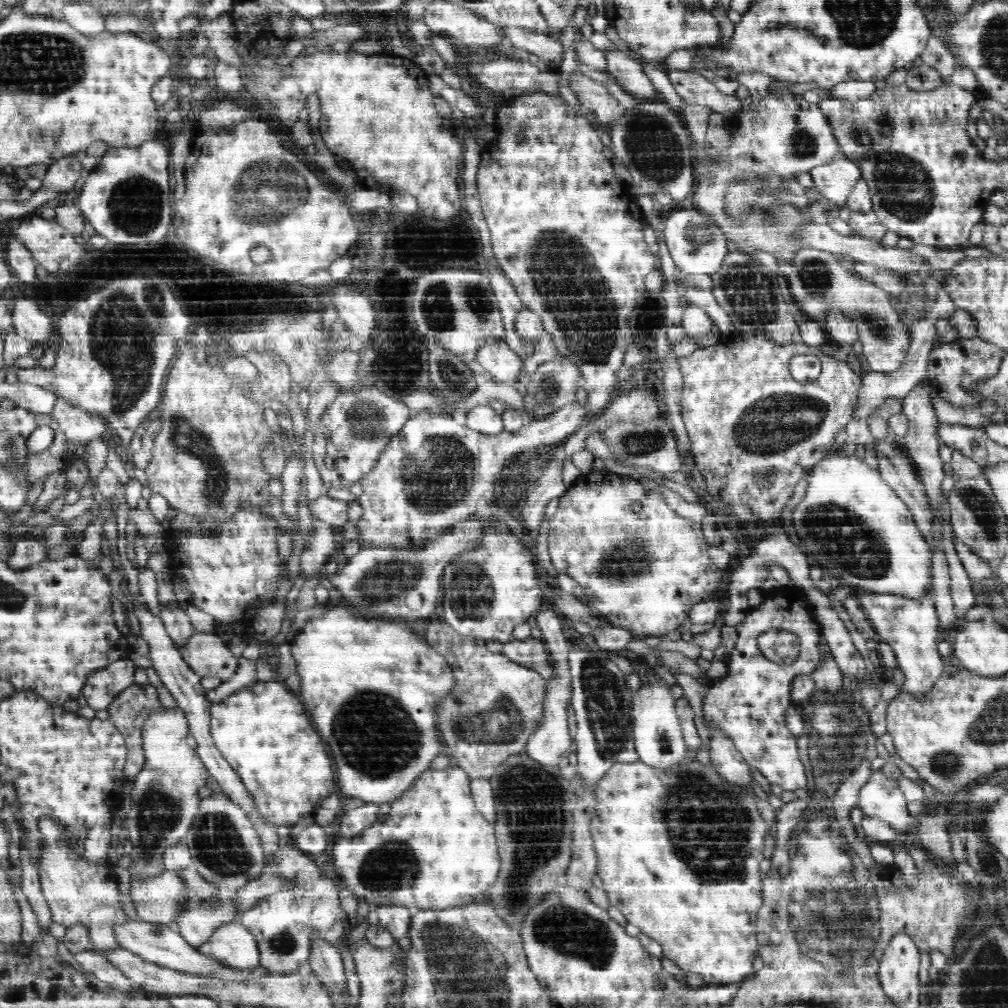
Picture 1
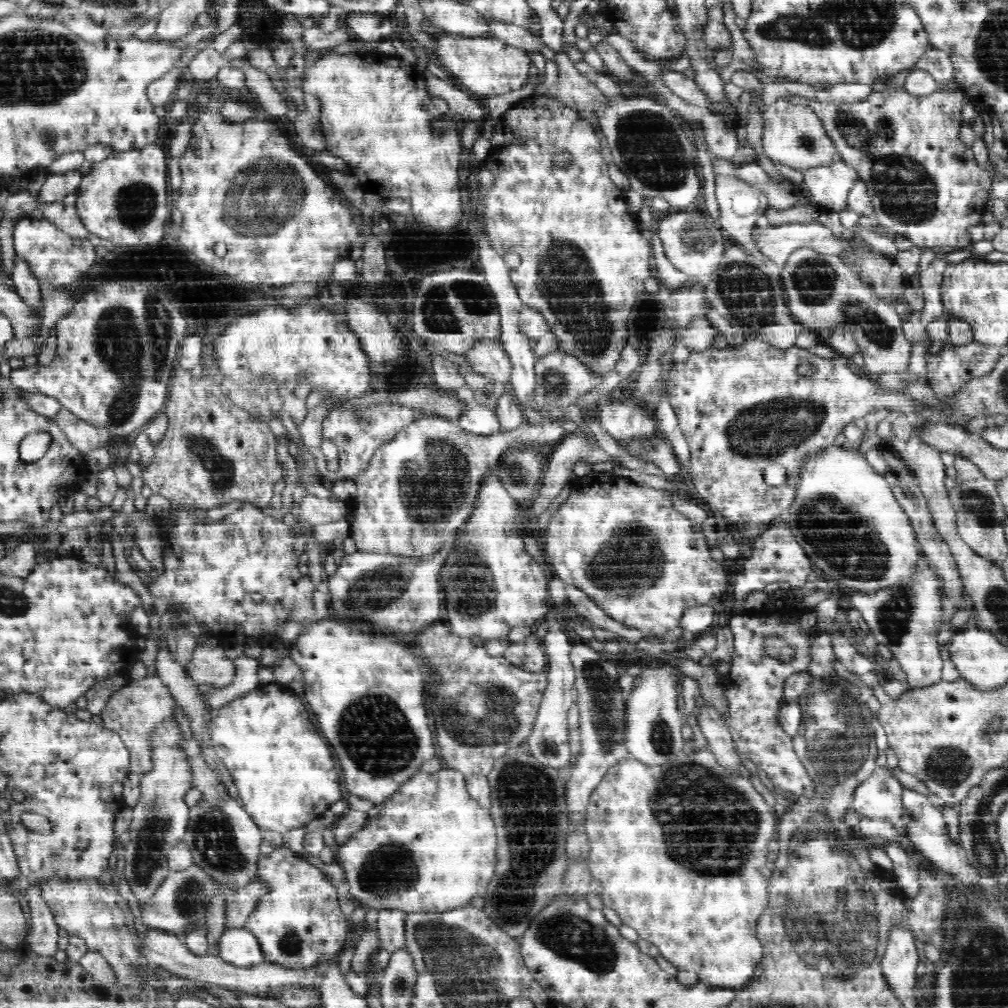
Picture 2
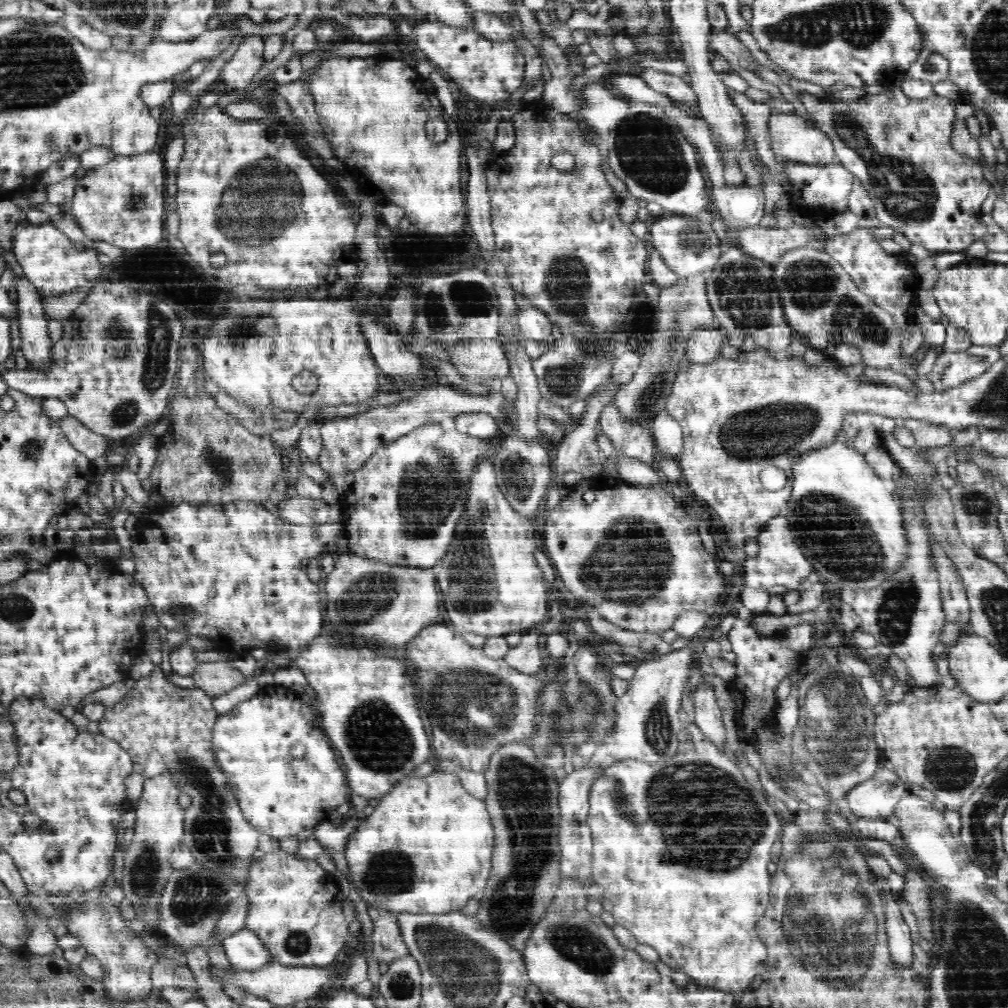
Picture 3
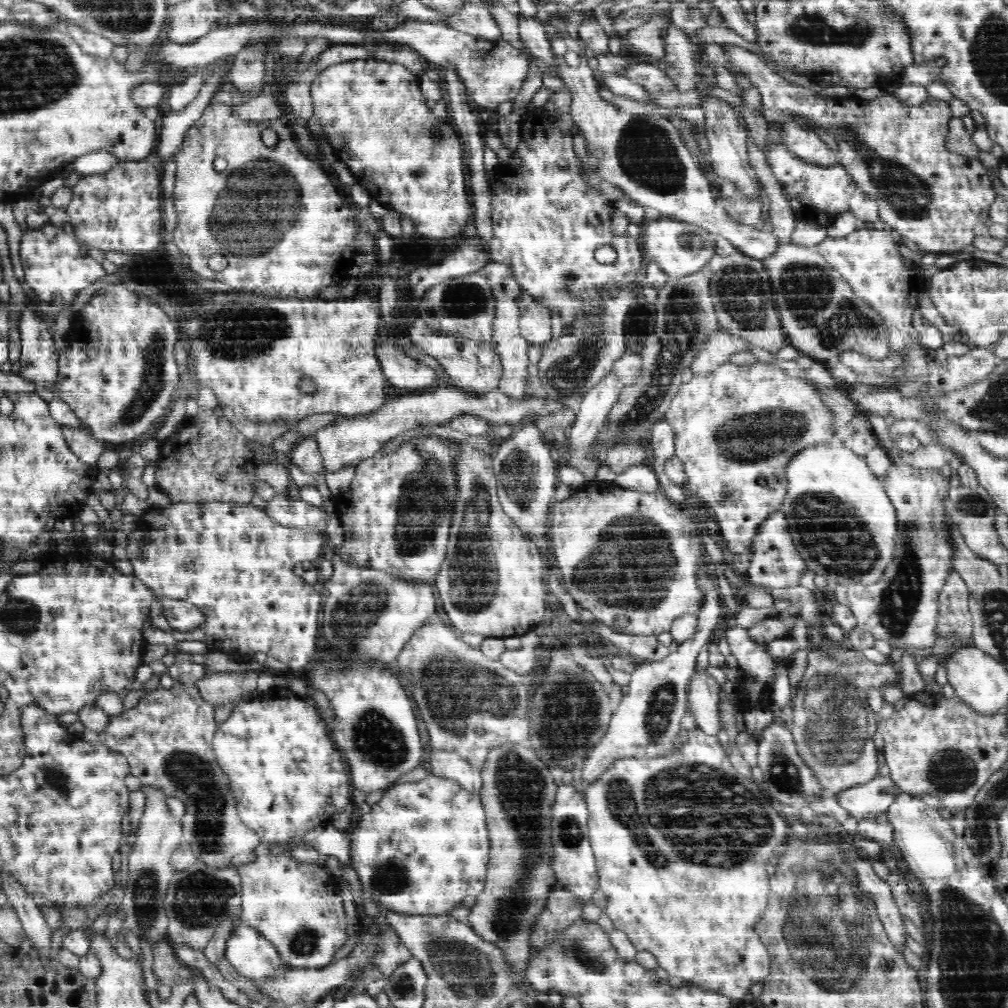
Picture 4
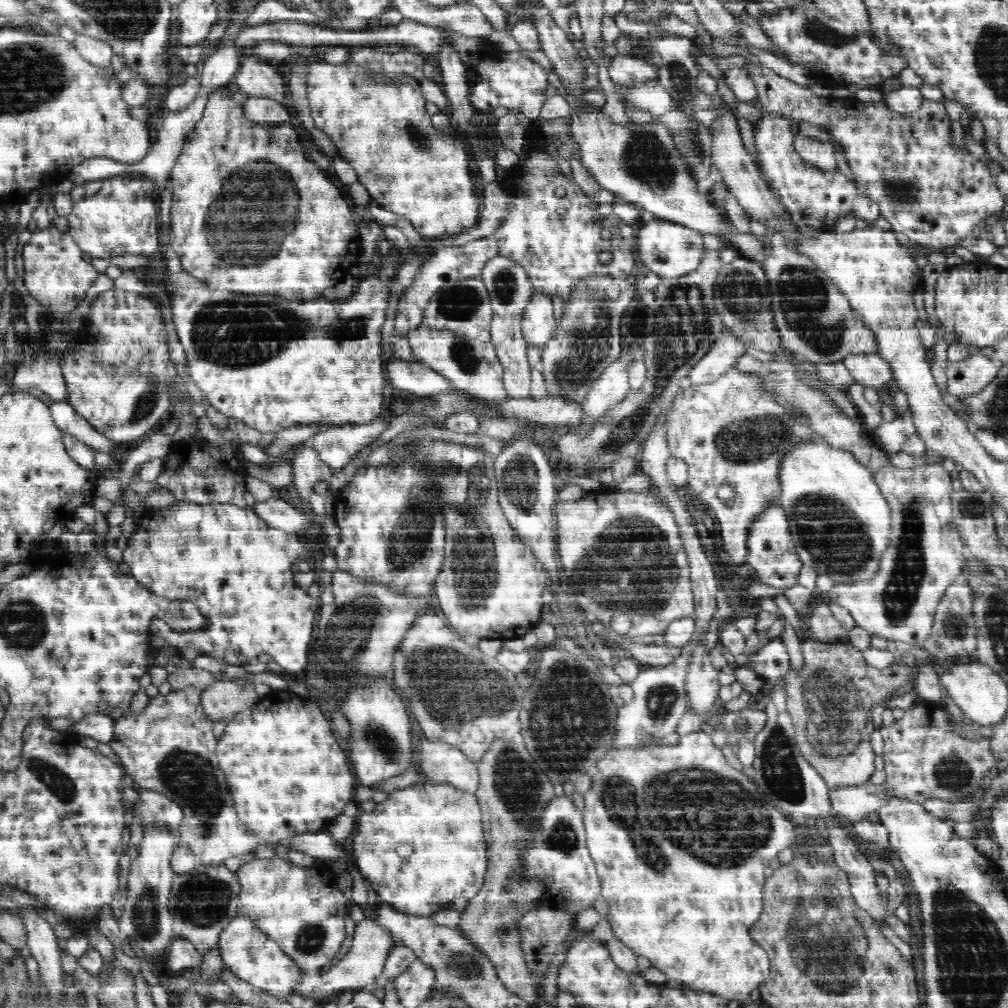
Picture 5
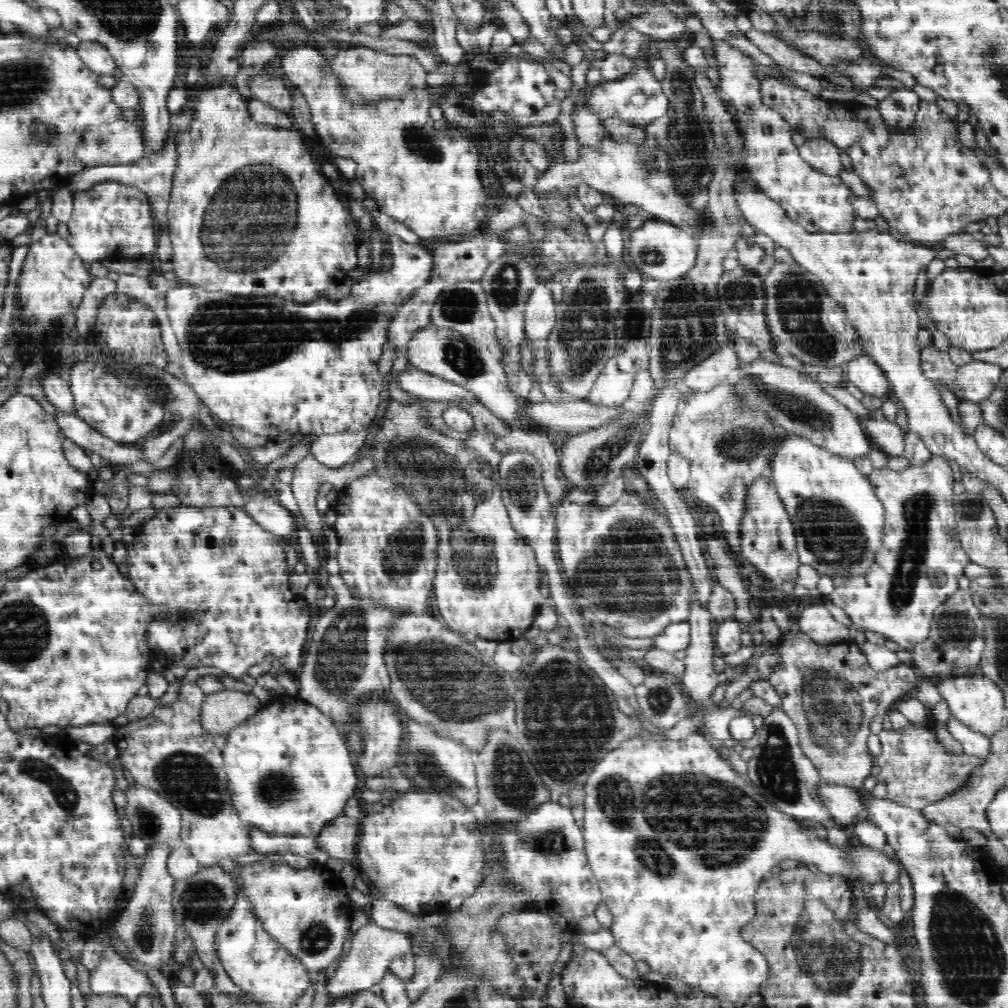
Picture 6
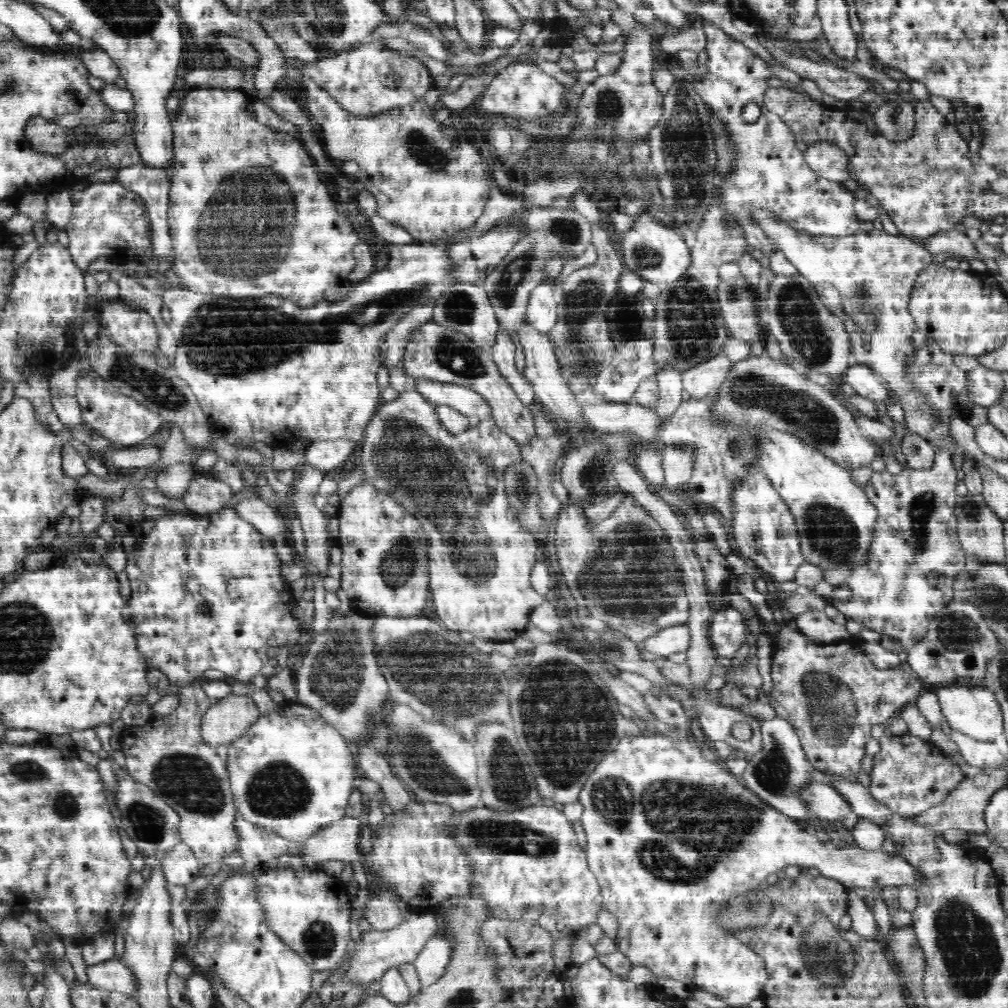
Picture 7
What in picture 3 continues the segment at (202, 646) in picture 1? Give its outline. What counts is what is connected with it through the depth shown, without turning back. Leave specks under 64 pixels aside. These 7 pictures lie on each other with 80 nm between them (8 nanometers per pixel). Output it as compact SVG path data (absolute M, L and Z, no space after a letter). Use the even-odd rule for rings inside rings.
M214 661L209 663L199 663L194 668L192 676L195 687L203 690L213 699L220 694L226 694L240 684L244 684L244 673L234 668L231 662Z

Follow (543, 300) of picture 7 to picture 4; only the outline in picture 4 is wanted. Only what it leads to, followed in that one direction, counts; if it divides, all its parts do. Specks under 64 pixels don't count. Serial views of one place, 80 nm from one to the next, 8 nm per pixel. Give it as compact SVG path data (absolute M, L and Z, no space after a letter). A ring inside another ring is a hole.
M532 301L524 308L519 318L521 336L528 344L542 348L552 340L550 310L539 302Z

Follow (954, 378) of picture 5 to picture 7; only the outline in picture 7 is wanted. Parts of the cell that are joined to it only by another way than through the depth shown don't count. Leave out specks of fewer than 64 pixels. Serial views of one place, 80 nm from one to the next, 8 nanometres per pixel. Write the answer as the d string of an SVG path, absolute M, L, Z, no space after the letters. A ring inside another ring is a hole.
M984 365L966 371L971 403L982 407L995 406L1004 392L1004 376L1002 372L992 370Z

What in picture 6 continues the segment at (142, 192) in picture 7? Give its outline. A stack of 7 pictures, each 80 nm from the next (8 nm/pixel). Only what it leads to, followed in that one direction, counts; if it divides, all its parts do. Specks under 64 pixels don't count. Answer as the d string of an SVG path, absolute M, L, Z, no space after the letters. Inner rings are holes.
M185 108L181 114L171 114L170 116L170 130L168 130L168 140L166 140L166 146L158 152L147 152L142 160L130 164L100 164L100 166L94 166L94 168L86 168L82 172L74 172L72 176L68 178L68 187L73 191L86 190L90 188L94 183L101 183L102 181L118 181L126 183L129 186L136 186L138 190L145 191L145 194L150 198L150 203L153 210L156 210L156 219L158 223L158 234L162 232L161 228L168 223L167 210L169 207L170 194L173 186L173 176L175 166L178 160L178 155L175 147L175 136L178 131L184 131L191 123L193 117L190 115L193 112L193 108Z

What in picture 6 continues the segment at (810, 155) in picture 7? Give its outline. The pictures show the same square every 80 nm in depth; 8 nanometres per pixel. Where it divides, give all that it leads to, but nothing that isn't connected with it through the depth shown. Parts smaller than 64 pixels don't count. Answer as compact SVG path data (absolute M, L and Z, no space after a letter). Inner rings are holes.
M810 139L798 147L800 156L822 174L842 174L843 166L840 160L840 149L828 139Z

